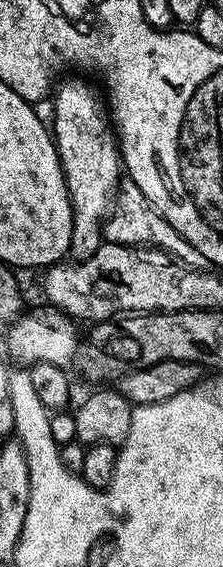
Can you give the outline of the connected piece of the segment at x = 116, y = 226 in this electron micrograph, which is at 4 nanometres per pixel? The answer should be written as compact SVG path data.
M130 180L121 181L114 199L114 205L110 213L105 217L102 227L102 238L104 242L113 242L119 246L147 246L166 252L173 260L180 263L181 266L189 266L191 270L203 270L206 263L202 252L194 248L183 238L180 233L150 204L150 200Z

